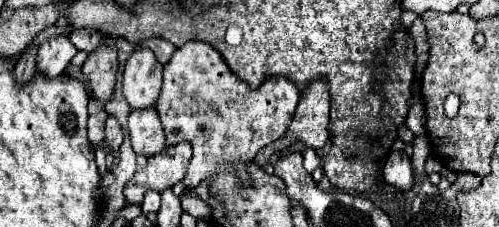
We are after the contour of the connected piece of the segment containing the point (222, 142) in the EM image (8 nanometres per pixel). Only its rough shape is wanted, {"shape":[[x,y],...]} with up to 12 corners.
{"shape":[[204,41],[178,47],[156,101],[192,143],[186,187],[288,129],[300,89],[252,89]]}

